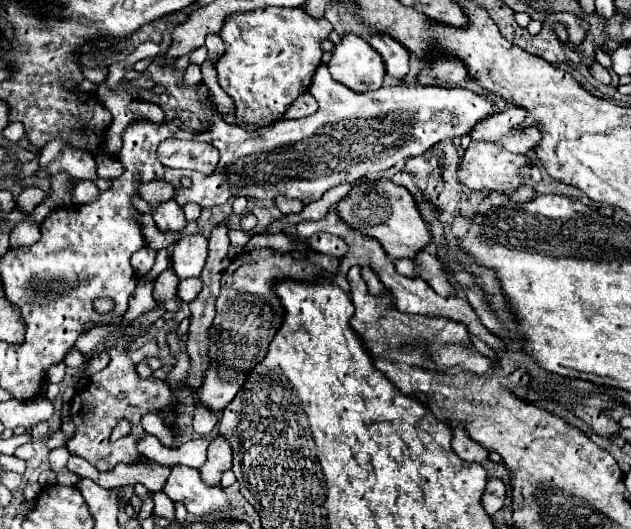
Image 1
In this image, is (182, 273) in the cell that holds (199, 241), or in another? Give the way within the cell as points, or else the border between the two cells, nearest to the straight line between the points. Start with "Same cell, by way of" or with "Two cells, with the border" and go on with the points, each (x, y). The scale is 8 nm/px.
Same cell, by way of (186, 270)

